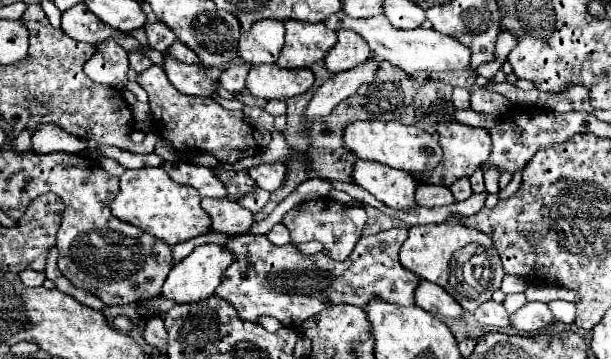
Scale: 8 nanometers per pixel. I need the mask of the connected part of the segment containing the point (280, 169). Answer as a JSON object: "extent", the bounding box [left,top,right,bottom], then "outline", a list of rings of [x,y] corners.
{"extent":[249,162,289,192],"outline":[[[275,162],[275,164],[261,164],[255,168],[249,168],[249,172],[251,172],[251,178],[259,184],[259,188],[267,192],[275,192],[285,186],[289,168],[285,164]]]}

